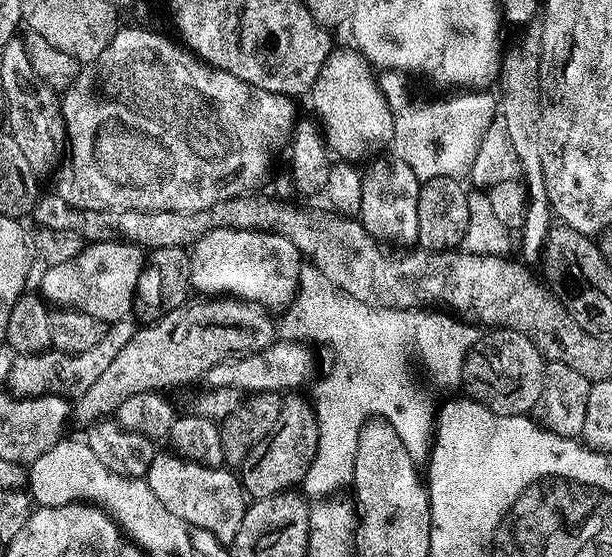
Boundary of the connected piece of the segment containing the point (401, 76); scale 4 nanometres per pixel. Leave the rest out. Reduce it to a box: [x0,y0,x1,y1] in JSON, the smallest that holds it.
[377,71,499,182]

